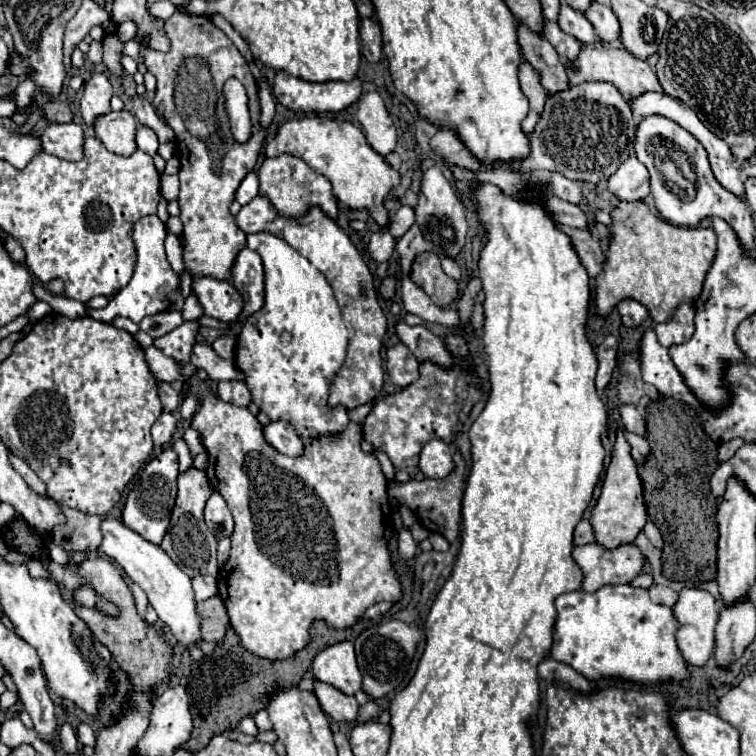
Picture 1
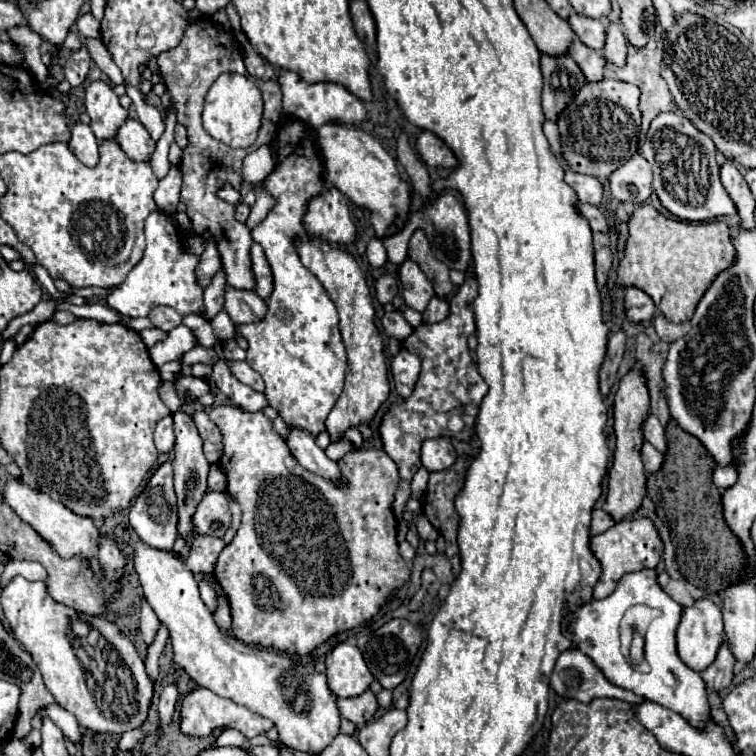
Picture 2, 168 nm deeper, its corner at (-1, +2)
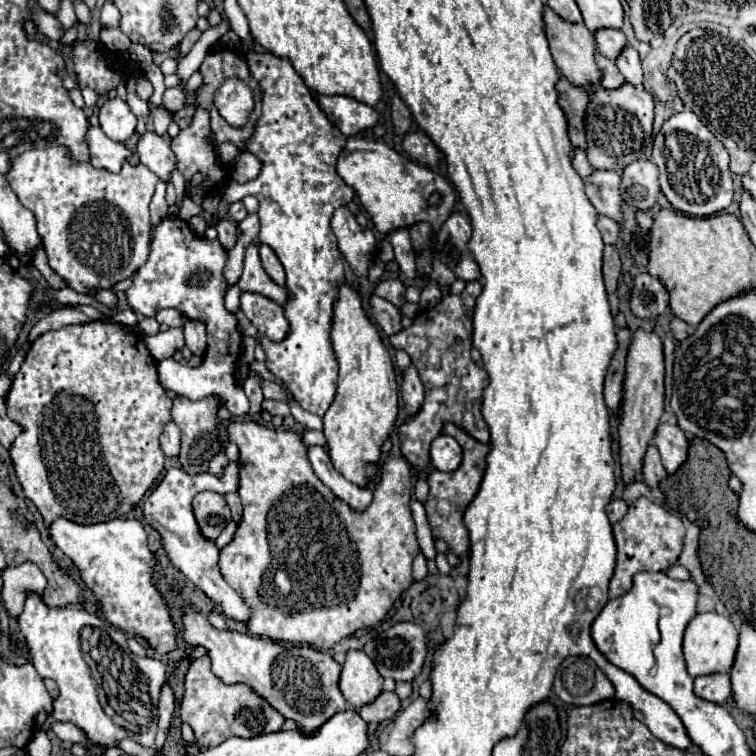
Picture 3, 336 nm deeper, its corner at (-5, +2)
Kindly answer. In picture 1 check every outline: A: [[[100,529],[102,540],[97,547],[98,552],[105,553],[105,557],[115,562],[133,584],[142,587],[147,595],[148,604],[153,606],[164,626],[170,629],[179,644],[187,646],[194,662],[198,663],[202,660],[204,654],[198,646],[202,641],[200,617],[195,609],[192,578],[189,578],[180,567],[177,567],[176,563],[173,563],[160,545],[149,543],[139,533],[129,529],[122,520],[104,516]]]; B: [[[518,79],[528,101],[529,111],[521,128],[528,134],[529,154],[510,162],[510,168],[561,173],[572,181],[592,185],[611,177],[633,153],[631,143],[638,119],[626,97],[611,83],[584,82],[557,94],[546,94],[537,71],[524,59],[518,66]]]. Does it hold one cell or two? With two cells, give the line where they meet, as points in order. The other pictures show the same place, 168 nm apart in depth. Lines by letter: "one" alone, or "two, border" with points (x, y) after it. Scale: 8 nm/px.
A: one
B: two, border (548, 94), (544, 100), (538, 120), (527, 133)

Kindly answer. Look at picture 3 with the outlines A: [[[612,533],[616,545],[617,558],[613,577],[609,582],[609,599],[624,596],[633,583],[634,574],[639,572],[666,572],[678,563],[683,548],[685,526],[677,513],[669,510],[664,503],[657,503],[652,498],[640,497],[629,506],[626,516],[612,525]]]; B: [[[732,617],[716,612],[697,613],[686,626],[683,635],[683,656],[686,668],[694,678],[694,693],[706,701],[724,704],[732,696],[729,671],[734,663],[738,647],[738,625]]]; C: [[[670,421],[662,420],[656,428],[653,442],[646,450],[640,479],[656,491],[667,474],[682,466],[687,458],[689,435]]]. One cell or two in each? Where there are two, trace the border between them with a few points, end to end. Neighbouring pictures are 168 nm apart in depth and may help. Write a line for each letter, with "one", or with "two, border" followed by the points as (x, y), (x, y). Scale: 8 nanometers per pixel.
A: one
B: two, border (728, 672), (701, 674), (694, 678)
C: two, border (651, 443), (656, 447), (660, 455), (661, 464), (667, 473)

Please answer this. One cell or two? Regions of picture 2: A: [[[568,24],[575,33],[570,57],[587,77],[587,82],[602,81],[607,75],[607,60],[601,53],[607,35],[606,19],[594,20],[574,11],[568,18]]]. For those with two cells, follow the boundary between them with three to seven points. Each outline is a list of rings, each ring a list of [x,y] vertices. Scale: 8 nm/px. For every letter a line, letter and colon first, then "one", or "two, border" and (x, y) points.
A: two, border (575, 36), (591, 48), (600, 50)

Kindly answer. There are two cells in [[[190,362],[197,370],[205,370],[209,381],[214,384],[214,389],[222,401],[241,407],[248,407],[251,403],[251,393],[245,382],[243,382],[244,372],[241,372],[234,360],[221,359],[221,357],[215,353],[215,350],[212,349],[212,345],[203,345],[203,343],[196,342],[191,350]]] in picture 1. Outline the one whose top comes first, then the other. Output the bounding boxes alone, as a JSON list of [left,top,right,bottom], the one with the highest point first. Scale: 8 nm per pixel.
[[190,342,244,383],[214,380,252,407]]

